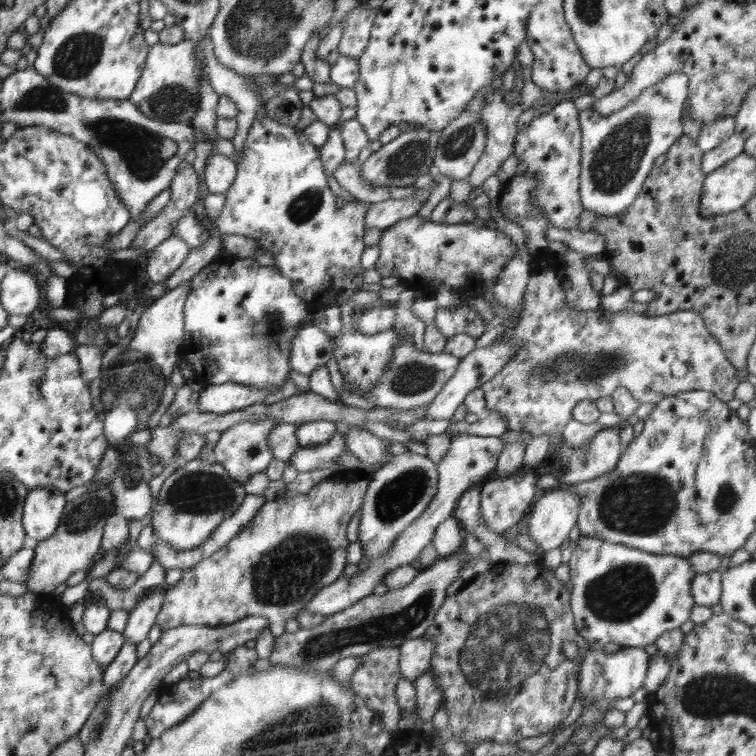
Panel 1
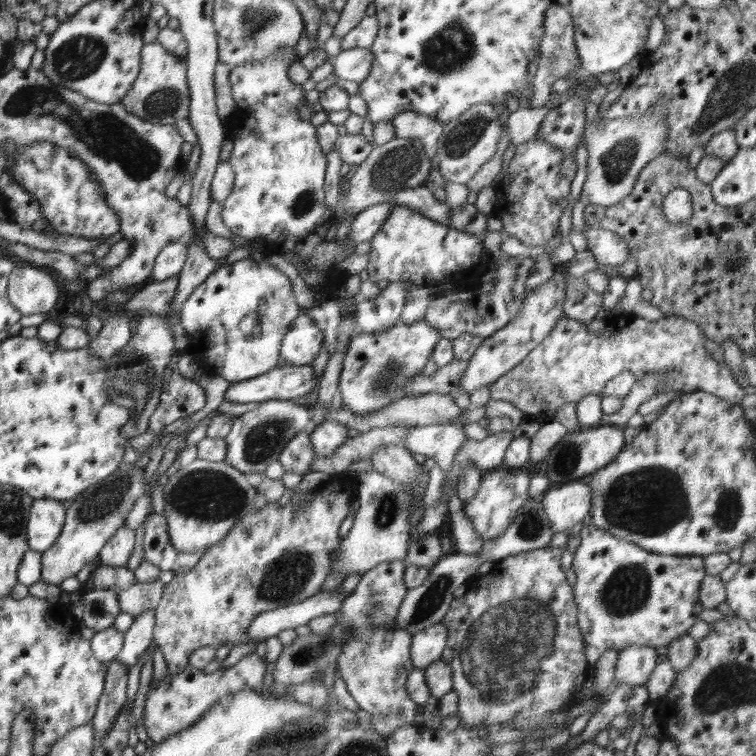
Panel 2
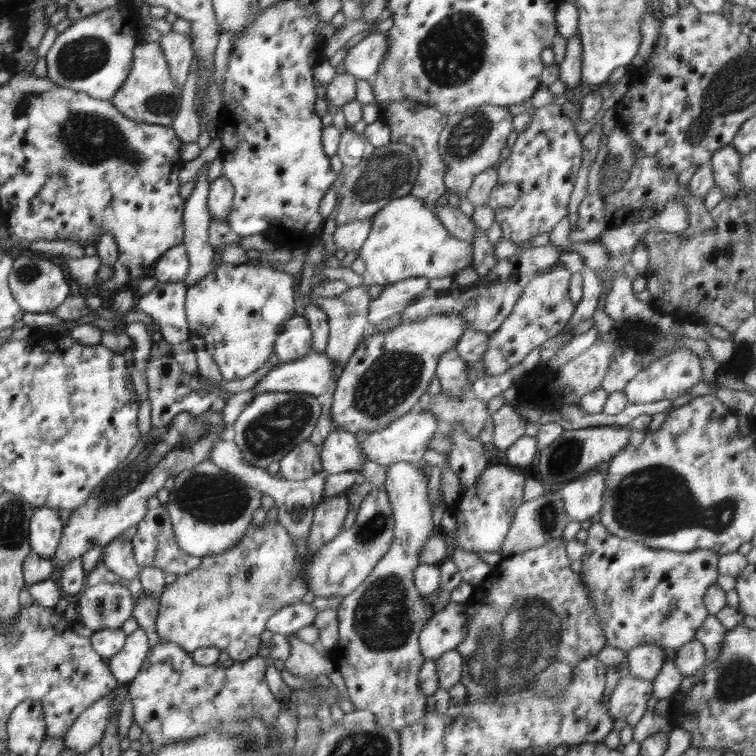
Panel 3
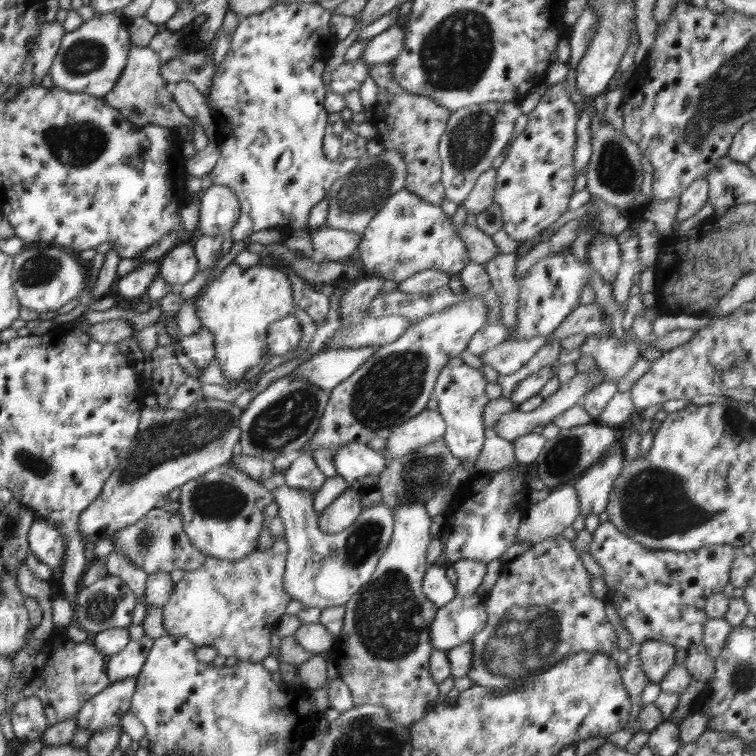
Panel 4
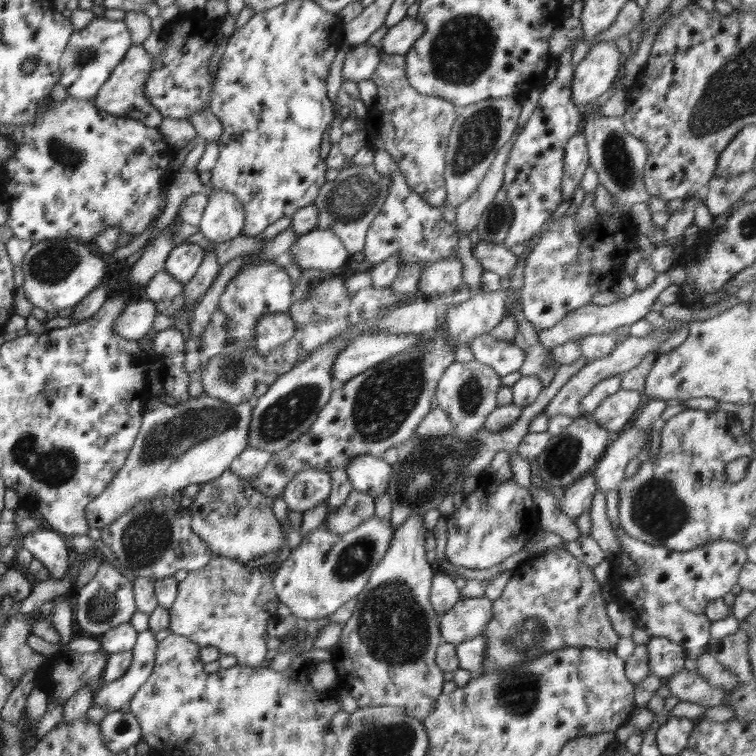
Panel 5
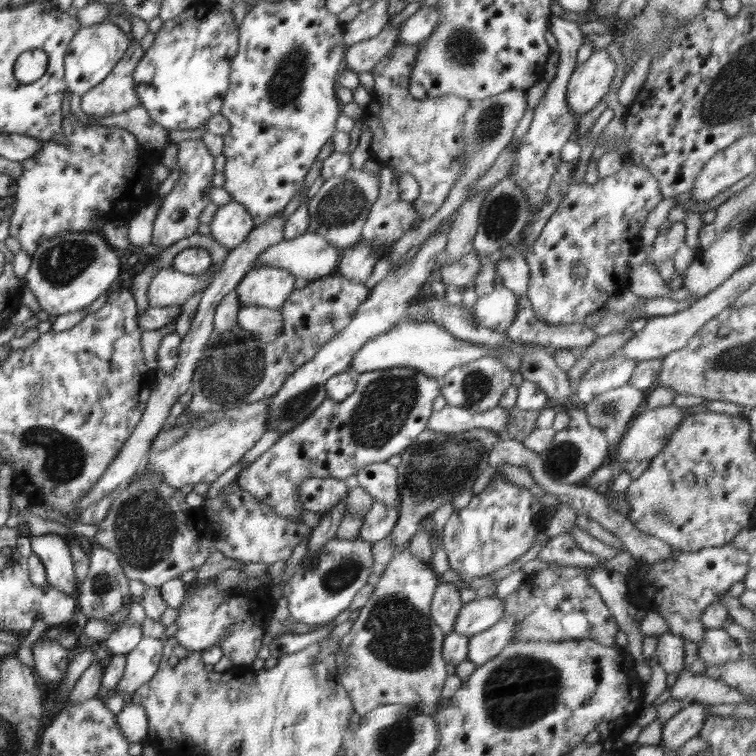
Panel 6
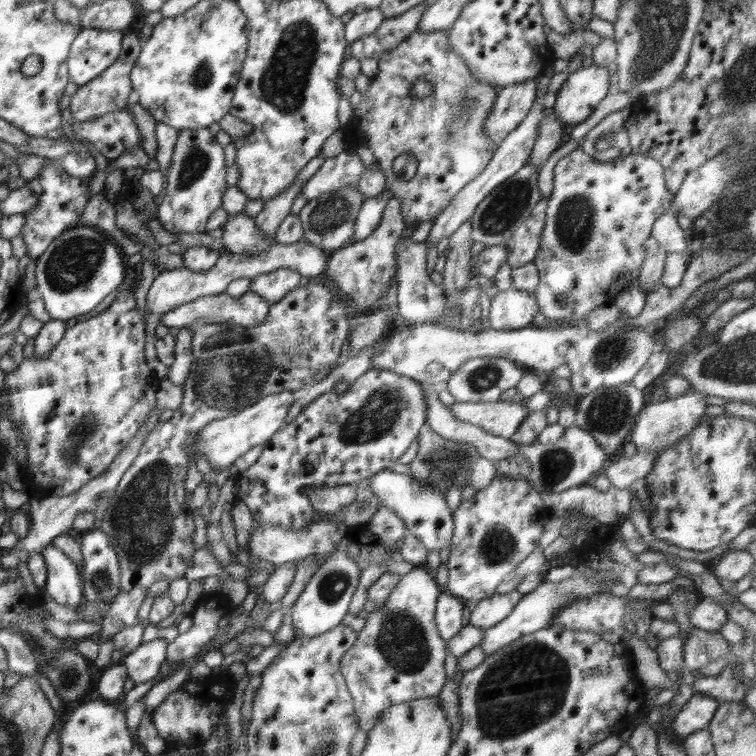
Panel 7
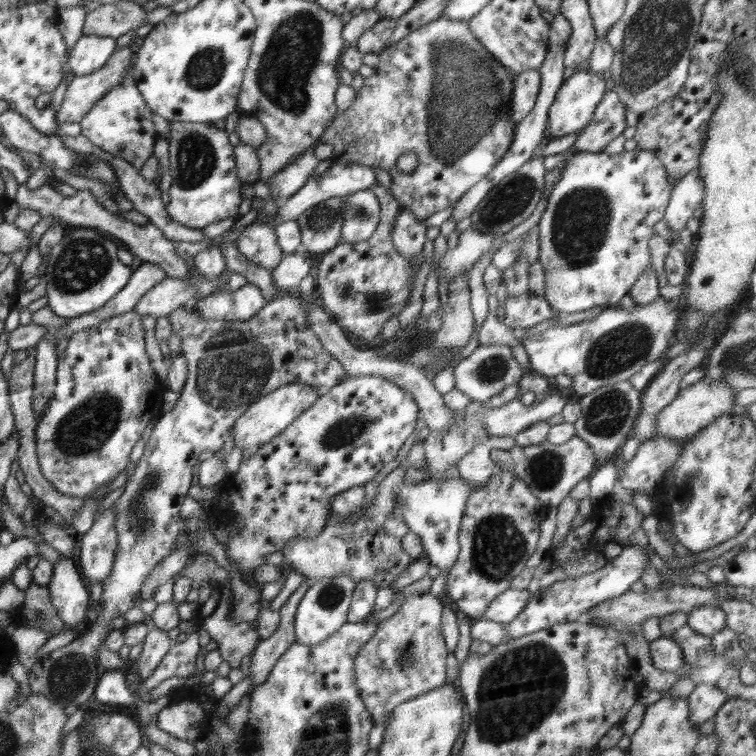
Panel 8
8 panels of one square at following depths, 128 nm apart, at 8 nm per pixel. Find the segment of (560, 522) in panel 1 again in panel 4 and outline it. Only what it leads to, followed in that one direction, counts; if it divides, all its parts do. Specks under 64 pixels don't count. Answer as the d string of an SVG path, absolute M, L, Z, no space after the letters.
M616 448L616 452L607 453L605 458L598 464L591 466L573 484L578 494L580 515L588 517L590 514L600 515L609 502L612 492L613 480L616 480L622 470L622 461L625 450Z

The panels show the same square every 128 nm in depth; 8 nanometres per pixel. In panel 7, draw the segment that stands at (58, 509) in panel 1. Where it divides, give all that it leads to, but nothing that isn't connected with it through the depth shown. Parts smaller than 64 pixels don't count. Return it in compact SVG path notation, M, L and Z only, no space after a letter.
M52 543L41 552L47 566L46 592L58 604L78 608L83 596L80 568Z

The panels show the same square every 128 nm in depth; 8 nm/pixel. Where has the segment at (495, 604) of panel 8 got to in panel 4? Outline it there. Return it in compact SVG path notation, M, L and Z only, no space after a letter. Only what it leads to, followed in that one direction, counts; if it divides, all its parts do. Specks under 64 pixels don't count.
M478 593L458 595L441 606L430 627L432 649L450 651L472 641L487 619L485 599Z

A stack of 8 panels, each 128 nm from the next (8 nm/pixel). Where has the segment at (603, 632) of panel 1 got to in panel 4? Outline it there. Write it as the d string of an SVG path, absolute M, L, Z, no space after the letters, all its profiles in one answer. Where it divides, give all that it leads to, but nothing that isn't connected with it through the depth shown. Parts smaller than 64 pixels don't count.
M609 521L600 523L592 533L589 553L604 572L602 578L607 588L610 588L610 602L615 606L622 626L630 632L632 644L642 645L656 640L686 650L702 643L704 627L709 619L705 611L706 597L722 591L728 584L732 561L741 554L740 550L729 544L710 544L686 552L654 550L634 542Z

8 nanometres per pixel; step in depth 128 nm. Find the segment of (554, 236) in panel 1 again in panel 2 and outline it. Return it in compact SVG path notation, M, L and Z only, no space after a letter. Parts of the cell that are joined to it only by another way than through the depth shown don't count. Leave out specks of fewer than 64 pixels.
M586 227L582 232L586 238L587 250L594 254L595 260L604 265L619 265L628 259L626 243L613 232L600 227Z

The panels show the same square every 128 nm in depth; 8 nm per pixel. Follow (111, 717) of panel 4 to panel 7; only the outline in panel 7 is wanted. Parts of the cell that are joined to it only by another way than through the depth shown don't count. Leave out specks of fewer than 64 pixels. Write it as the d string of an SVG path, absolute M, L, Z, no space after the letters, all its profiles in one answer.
M162 638L142 643L132 653L122 658L127 677L133 684L144 684L159 674L162 663L167 658L166 640Z

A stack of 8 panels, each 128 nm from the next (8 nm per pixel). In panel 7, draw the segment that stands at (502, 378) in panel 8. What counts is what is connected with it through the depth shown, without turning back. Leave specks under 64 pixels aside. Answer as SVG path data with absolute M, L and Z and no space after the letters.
M484 356L460 365L460 368L451 375L447 388L456 402L497 402L502 393L516 386L526 371L527 369L510 359Z

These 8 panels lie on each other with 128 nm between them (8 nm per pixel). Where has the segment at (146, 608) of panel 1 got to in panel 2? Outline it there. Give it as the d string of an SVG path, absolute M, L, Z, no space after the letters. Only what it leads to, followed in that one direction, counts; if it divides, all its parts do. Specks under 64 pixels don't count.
M145 610L141 615L134 617L134 622L132 622L130 628L124 633L122 650L120 650L116 659L127 668L128 672L148 649L148 646L154 642L154 625L154 610Z

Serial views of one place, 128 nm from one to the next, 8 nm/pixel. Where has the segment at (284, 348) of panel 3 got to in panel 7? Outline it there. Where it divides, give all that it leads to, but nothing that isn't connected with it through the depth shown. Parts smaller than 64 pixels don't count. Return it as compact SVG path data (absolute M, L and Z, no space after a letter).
M250 290L246 291L242 296L230 296L222 292L197 298L161 314L159 324L163 324L168 328L177 326L181 329L184 326L188 327L200 322L208 322L210 325L230 322L235 323L237 327L240 326L246 329L266 322L269 305L267 300L264 300L259 294Z

